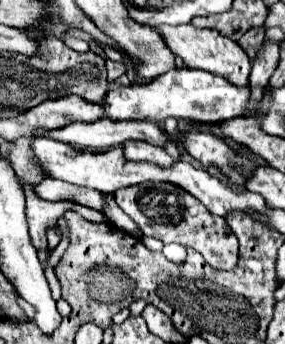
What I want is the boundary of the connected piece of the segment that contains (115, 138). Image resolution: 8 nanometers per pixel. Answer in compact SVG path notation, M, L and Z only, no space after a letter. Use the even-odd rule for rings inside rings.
M98 119L94 123L82 123L82 121L74 121L62 129L52 129L52 131L46 131L46 129L36 129L34 131L34 137L38 135L44 135L44 137L50 137L54 141L62 141L62 143L68 143L68 145L74 145L78 149L94 149L94 151L106 151L106 149L112 149L116 145L122 145L124 141L128 139L140 139L140 141L146 141L146 143L152 143L152 145L164 145L166 141L174 141L168 133L160 131L156 123L152 121L112 121L112 119Z

